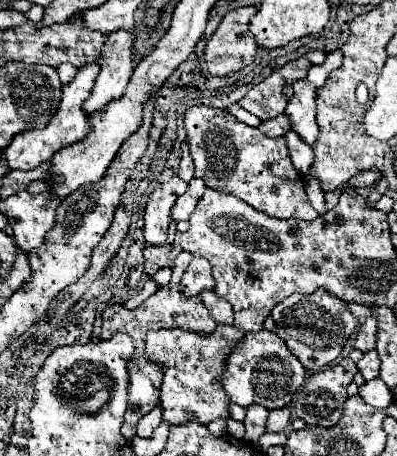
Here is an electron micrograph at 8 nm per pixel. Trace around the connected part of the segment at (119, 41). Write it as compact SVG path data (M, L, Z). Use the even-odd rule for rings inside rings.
M115 31L107 35L105 45L99 55L101 71L97 75L91 97L83 103L85 113L103 111L105 105L113 99L119 99L125 93L125 87L131 79L133 63L133 33Z

